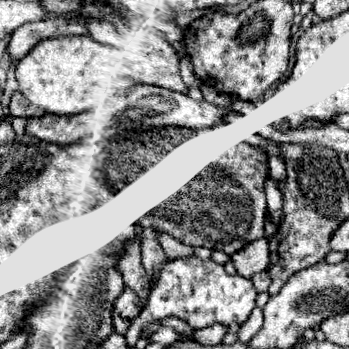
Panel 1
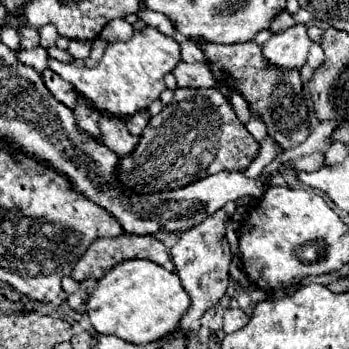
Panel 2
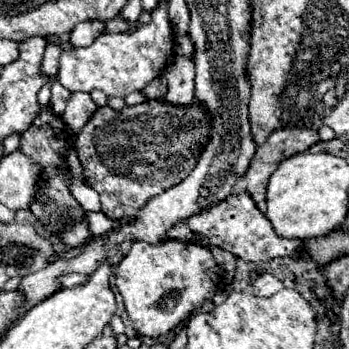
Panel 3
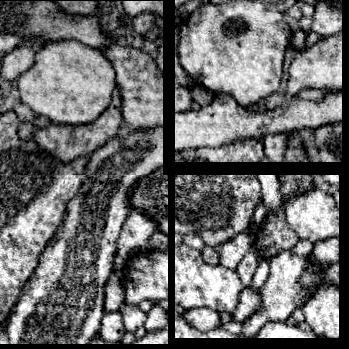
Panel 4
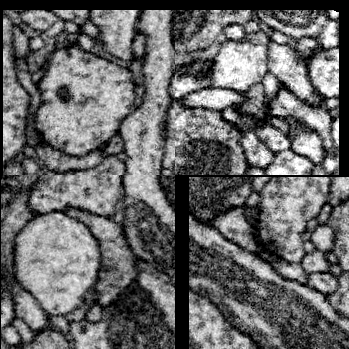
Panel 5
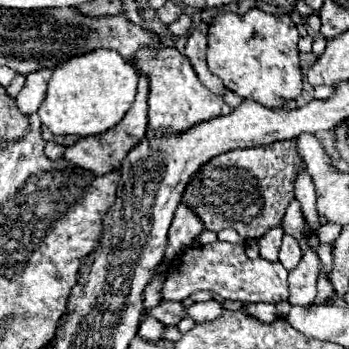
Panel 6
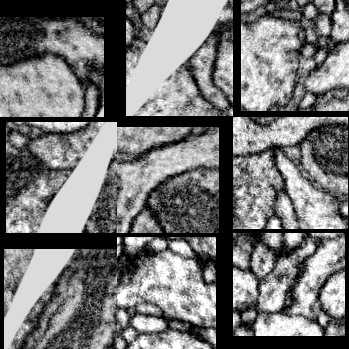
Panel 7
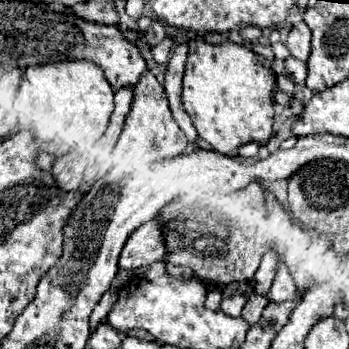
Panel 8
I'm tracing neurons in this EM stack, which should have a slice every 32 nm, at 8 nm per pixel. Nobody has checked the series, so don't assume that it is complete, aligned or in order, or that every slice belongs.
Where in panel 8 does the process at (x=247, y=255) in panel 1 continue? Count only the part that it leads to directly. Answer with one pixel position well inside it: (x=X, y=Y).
(x=233, y=305)

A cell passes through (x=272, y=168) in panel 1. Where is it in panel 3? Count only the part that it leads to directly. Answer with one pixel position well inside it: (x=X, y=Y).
(x=87, y=197)

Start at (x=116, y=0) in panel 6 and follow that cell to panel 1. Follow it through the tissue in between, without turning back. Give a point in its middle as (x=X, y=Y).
(x=67, y=0)

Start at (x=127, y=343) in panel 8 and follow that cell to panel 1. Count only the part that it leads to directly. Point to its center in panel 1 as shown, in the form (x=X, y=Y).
(x=165, y=336)

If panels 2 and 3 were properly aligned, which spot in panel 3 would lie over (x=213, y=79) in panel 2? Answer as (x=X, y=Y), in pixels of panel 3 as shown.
(x=71, y=129)

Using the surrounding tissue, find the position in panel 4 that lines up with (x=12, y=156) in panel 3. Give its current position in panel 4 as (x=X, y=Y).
(x=309, y=237)

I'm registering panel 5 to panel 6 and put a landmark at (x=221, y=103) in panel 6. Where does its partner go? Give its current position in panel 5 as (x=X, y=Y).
(x=115, y=157)

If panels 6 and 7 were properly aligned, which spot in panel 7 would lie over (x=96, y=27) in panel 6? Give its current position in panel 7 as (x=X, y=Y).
(x=39, y=28)

